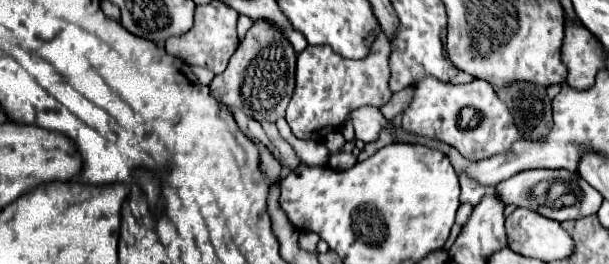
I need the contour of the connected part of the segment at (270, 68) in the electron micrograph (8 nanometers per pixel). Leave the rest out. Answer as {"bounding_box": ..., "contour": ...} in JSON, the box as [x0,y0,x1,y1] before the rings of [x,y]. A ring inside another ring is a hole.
{"bounding_box":[211,19,295,123],"contour":[[[263,19],[255,21],[245,41],[239,43],[239,49],[233,53],[227,69],[211,81],[213,95],[219,101],[225,101],[233,111],[241,109],[247,117],[263,123],[275,123],[285,117],[285,109],[295,89],[295,51],[289,41],[279,33],[269,33],[269,25]]]}

